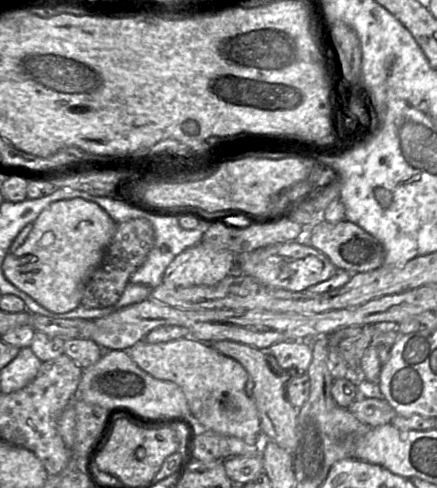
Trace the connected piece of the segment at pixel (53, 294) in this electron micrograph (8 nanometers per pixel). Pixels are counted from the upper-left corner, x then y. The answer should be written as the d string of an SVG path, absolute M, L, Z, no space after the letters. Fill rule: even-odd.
M73 198L53 202L45 208L33 222L33 228L24 243L15 251L8 252L2 263L2 272L4 277L15 287L26 293L34 299L39 305L54 313L66 313L78 307L81 303L85 286L94 273L94 271L101 265L106 249L111 243L115 234L117 223L96 203L84 200L82 198Z

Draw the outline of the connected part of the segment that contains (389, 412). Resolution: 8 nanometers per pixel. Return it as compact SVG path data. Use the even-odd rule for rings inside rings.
M358 397L347 409L370 428L391 423L397 415L383 398Z

